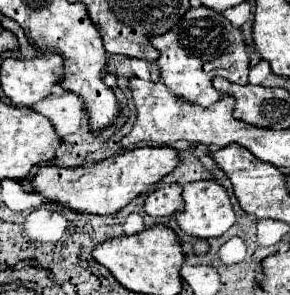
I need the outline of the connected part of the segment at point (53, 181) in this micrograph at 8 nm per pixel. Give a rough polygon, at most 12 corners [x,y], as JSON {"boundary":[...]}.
{"boundary":[[167,146],[79,168],[41,166],[33,188],[115,214],[179,166]]}

